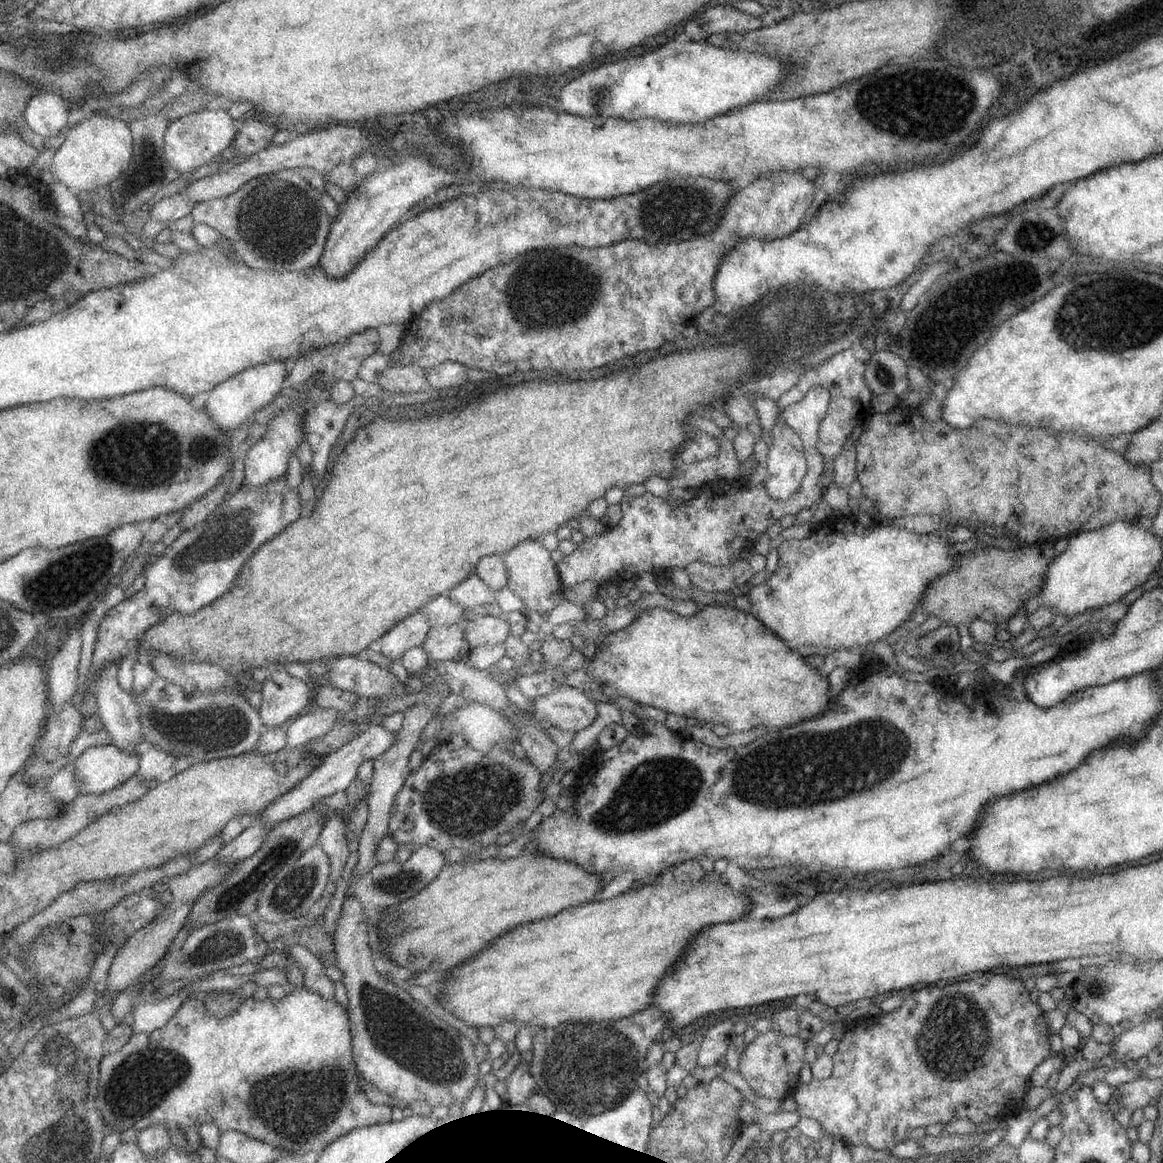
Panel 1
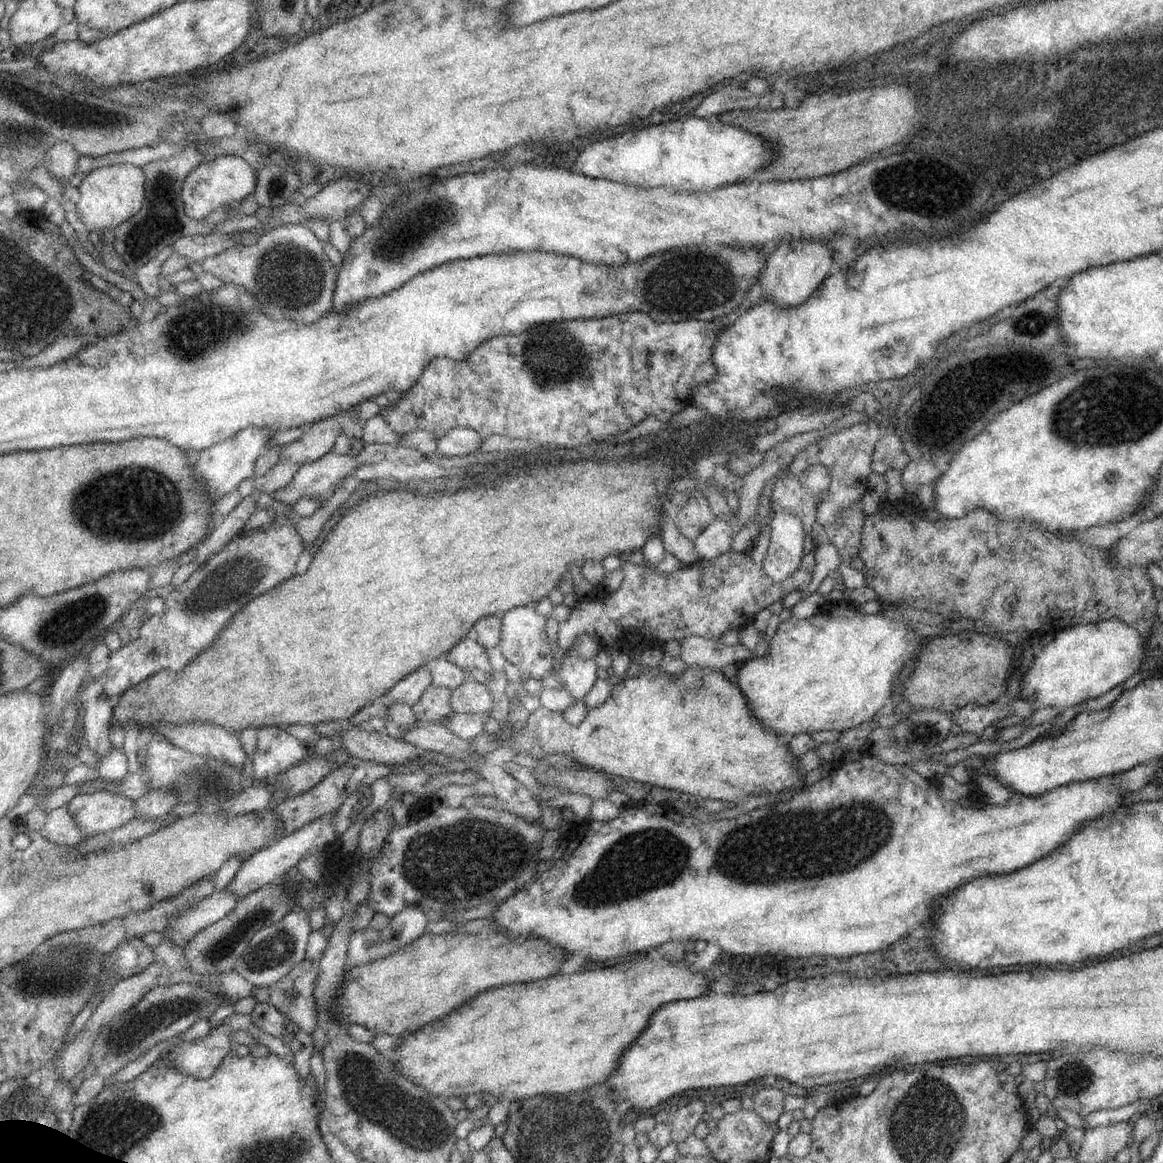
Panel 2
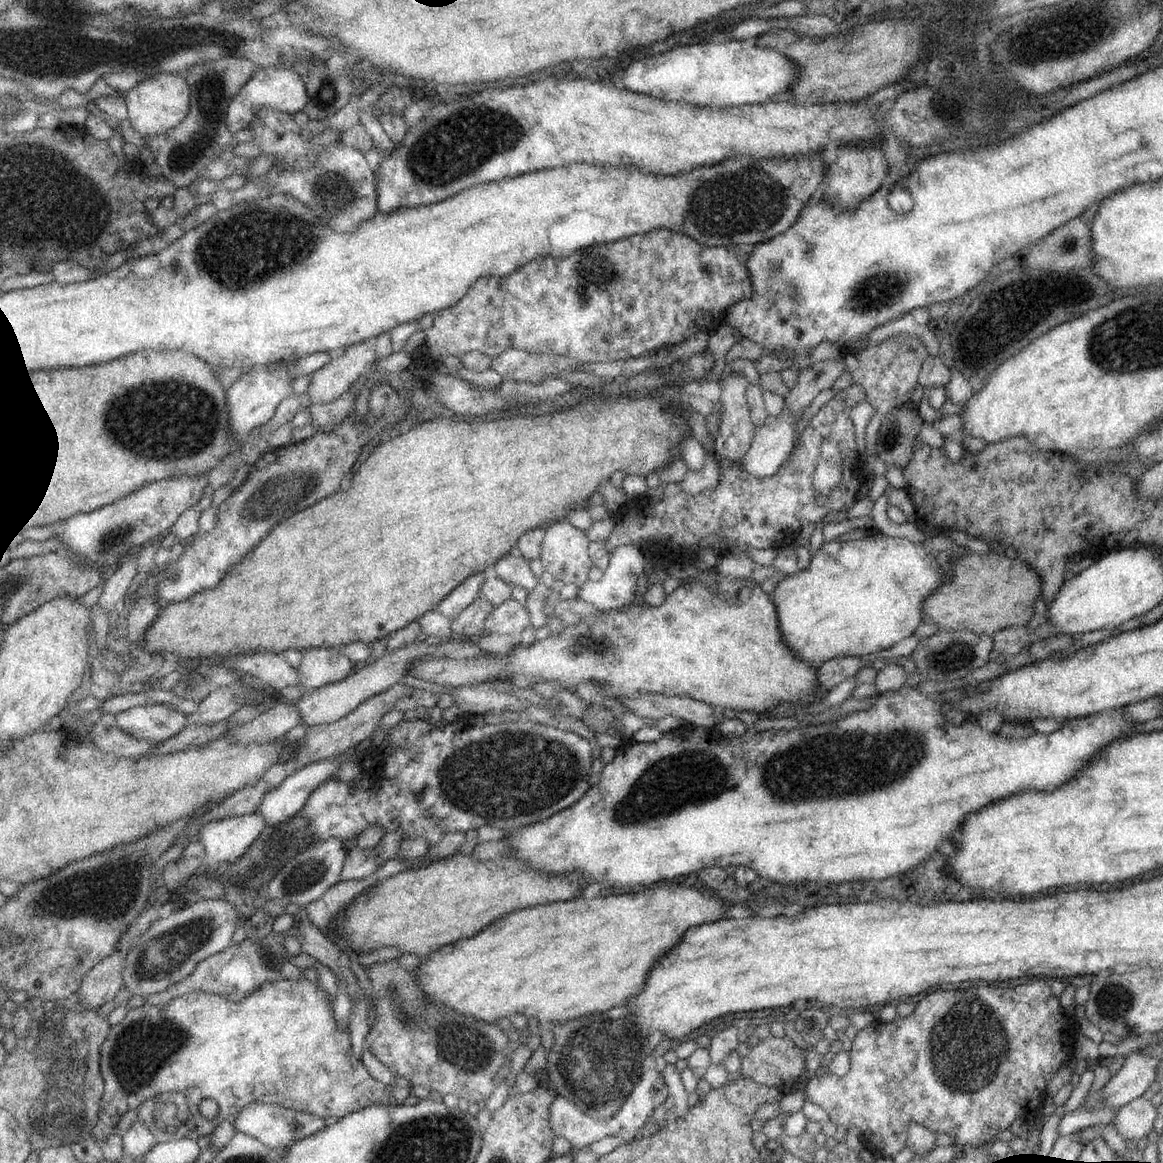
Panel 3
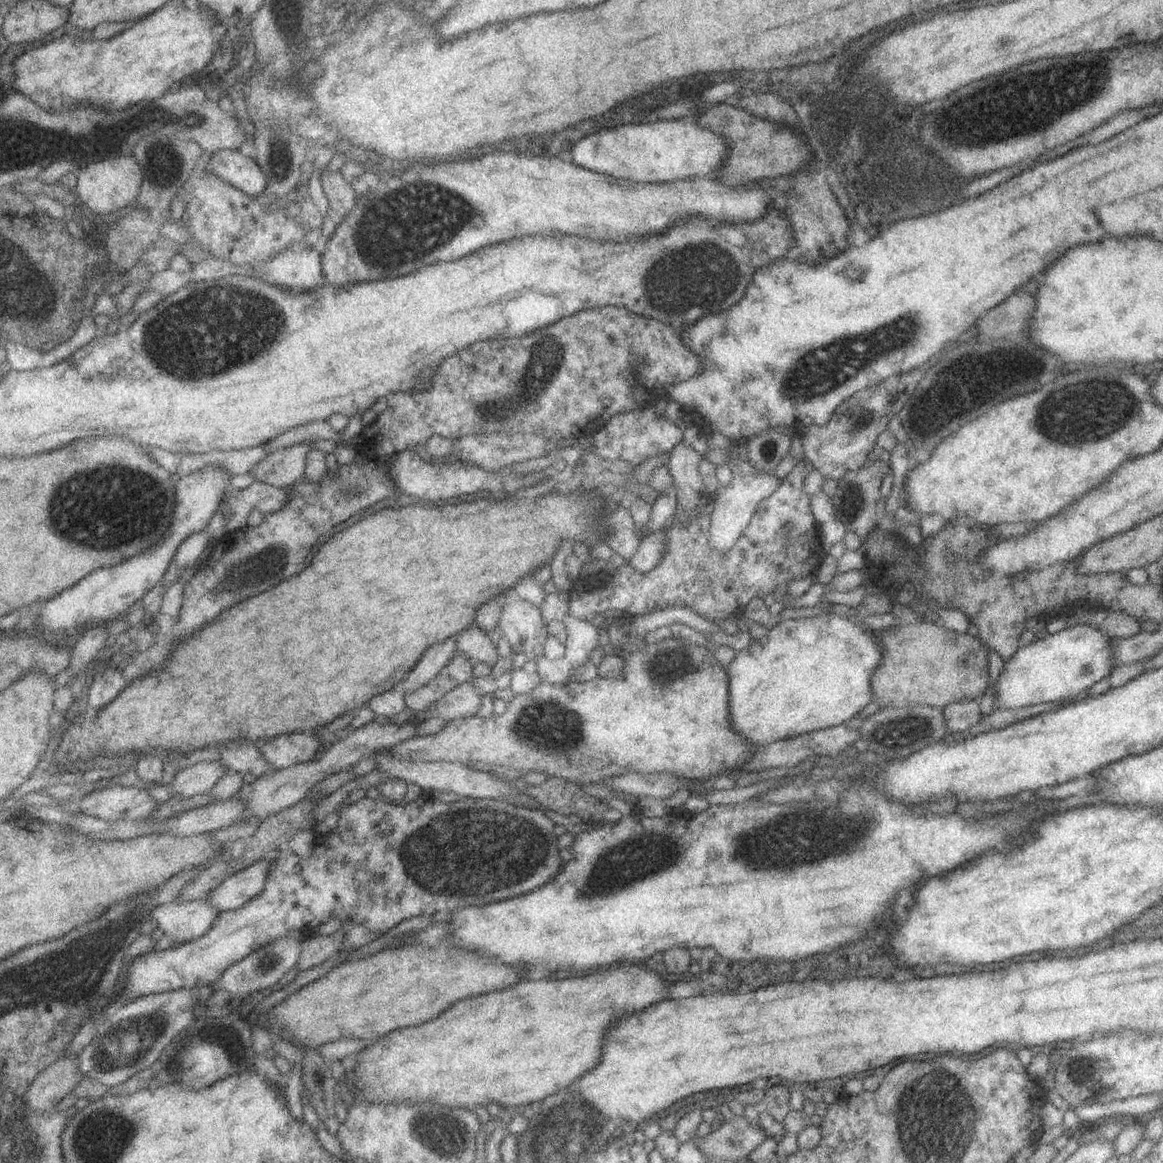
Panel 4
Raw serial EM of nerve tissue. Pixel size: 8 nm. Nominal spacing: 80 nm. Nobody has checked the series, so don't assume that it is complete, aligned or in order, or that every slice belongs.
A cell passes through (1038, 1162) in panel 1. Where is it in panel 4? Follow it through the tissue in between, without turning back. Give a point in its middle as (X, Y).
(1088, 1160)

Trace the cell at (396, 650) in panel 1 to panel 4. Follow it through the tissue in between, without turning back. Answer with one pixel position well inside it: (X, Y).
(433, 662)

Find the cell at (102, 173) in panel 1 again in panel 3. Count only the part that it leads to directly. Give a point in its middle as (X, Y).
(156, 104)

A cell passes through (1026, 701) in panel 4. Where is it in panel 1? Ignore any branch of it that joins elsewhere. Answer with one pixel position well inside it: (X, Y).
(1098, 567)

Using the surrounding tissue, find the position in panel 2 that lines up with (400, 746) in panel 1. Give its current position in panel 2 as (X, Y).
(388, 806)

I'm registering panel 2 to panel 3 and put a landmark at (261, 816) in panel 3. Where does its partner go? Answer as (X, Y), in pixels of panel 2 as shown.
(219, 900)

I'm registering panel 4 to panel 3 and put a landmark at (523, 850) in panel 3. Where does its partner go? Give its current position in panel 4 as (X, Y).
(487, 929)

